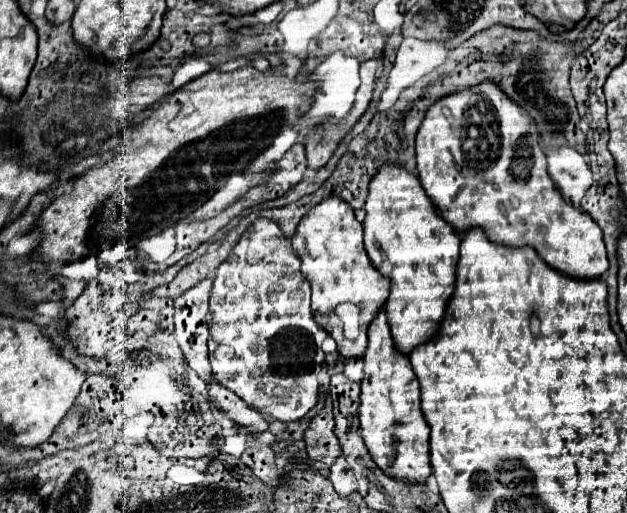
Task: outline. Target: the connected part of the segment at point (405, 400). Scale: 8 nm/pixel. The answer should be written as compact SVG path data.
M380 312L368 330L368 350L364 354L364 380L360 394L360 428L364 444L376 466L390 478L410 484L426 484L430 466L430 426L420 410L420 386L408 356L400 354L392 342L386 312Z

